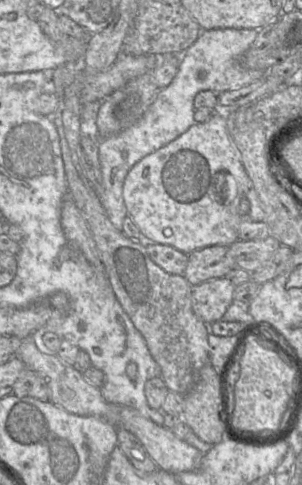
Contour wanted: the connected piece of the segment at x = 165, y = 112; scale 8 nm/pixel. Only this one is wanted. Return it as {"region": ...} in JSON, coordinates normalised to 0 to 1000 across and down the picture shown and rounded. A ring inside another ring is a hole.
{"region":[[[854,60],[669,62],[646,89],[596,115],[593,142],[570,169],[523,188],[513,208],[474,241],[387,278],[325,287],[341,367],[331,414],[361,454],[391,474],[404,476],[411,452],[424,445],[407,410],[407,384],[424,355],[470,326],[579,289],[646,254],[642,204],[652,192],[675,186],[715,192],[785,186],[884,155],[884,146],[828,142],[798,132],[798,115],[851,72]]]}

